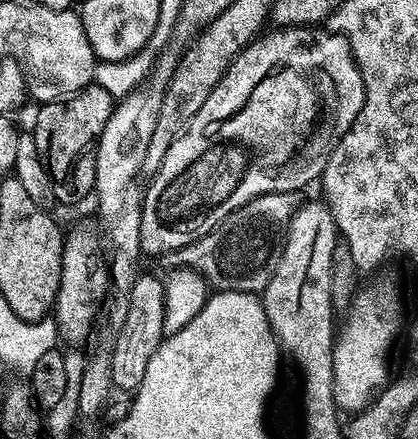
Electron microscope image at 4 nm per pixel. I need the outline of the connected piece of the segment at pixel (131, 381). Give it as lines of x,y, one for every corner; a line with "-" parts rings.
143,273
141,276
135,280
130,289
130,299
128,300
128,316
124,316
124,324
117,327
116,334
118,334
118,339
115,340
114,346
110,350
110,363
112,364
112,380
114,381
115,387
119,391
121,390
130,390
129,392
137,391
138,386
144,380
144,374
148,372
148,360
152,360
152,356
156,352
156,348
162,343
164,337
164,296
166,295
166,284
165,281
160,277
153,278
152,275

